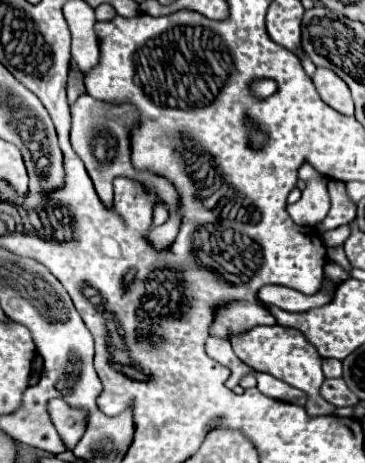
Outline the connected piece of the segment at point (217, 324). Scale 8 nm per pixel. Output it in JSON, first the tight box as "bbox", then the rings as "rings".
{"bbox":[211,301,275,339],"rings":[[[233,301],[223,305],[215,313],[215,321],[211,327],[211,335],[219,339],[227,339],[237,333],[247,333],[257,325],[275,325],[275,317],[269,313],[267,307],[247,303],[247,301]]]}

